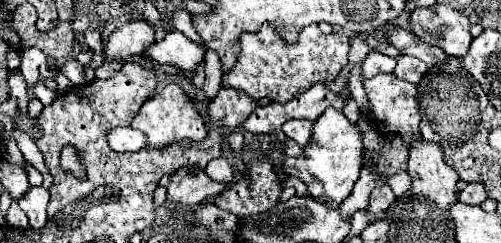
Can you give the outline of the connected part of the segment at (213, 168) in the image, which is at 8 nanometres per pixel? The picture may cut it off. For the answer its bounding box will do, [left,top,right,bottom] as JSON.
[206,157,234,183]

